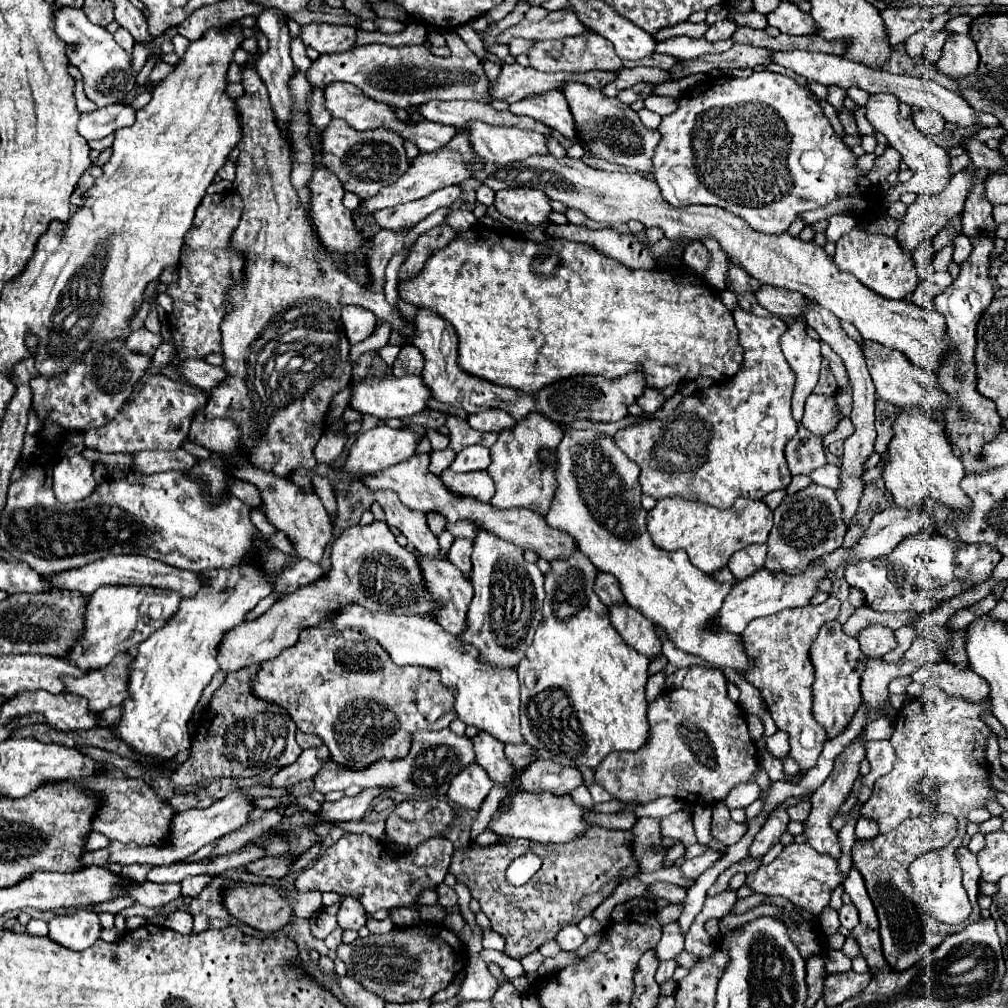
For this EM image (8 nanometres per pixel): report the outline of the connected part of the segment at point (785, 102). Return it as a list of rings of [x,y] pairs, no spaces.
[[[756,71],[750,77],[708,77],[704,79],[696,89],[692,89],[692,93],[684,93],[678,99],[678,107],[674,113],[664,115],[662,123],[658,127],[658,133],[662,135],[660,145],[656,147],[656,153],[652,157],[652,177],[658,183],[662,197],[676,207],[684,207],[684,205],[716,205],[722,207],[738,217],[742,217],[750,227],[756,227],[756,231],[762,233],[784,233],[786,231],[786,209],[818,209],[824,205],[830,205],[832,201],[840,199],[840,197],[848,197],[848,199],[864,199],[864,201],[880,201],[880,195],[876,189],[872,189],[874,185],[870,183],[870,179],[858,171],[858,157],[852,153],[850,147],[844,145],[844,141],[834,133],[832,125],[828,123],[828,119],[824,117],[818,99],[814,95],[810,95],[808,89],[802,89],[792,77],[788,75],[780,75],[780,73],[770,73],[770,71]]]

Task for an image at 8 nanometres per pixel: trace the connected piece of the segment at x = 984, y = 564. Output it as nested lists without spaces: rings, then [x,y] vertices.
[[[910,535],[904,541],[900,541],[896,545],[896,549],[888,555],[888,557],[880,557],[880,559],[870,559],[870,561],[856,561],[852,565],[848,565],[846,569],[846,581],[850,587],[860,587],[866,595],[866,605],[872,607],[874,611],[890,611],[890,613],[898,613],[898,611],[920,611],[920,613],[928,613],[932,609],[938,607],[936,601],[936,593],[940,591],[942,585],[946,583],[966,583],[966,585],[976,585],[976,583],[984,583],[986,579],[990,579],[996,563],[1002,559],[998,549],[992,549],[990,545],[966,545],[960,541],[950,541],[944,535]]]

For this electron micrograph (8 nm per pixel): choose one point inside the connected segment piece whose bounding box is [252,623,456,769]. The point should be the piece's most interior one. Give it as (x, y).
(340, 685)

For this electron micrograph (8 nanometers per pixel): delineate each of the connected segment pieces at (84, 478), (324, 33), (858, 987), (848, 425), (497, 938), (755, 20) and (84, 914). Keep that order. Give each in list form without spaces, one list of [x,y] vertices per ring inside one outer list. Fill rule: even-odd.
[[[82,455],[66,457],[54,467],[54,495],[60,503],[82,501],[96,487],[92,477],[92,463]]]
[[[306,25],[300,31],[300,37],[306,47],[316,49],[318,53],[340,53],[348,51],[356,43],[356,29],[348,25]]]
[[[848,971],[848,973],[836,973],[836,975],[828,975],[826,977],[826,987],[832,987],[832,985],[836,985],[836,989],[838,989],[838,1005],[840,1003],[844,1003],[848,997],[854,997],[856,993],[860,993],[866,985],[868,985],[868,981],[872,979],[872,975],[870,973],[862,973],[862,975],[858,975],[858,973],[854,973],[854,971]]]
[[[844,417],[839,422],[835,430],[830,432],[824,437],[823,446],[827,447],[832,442],[837,441],[838,439],[846,439],[854,432],[854,426],[848,417]]]
[[[482,929],[482,947],[502,951],[504,949],[504,939],[502,939],[502,935],[498,935],[492,929]]]
[[[755,10],[743,14],[729,13],[728,18],[739,25],[748,25],[754,29],[765,30],[768,26],[766,16]]]
[[[76,911],[70,915],[56,915],[48,921],[50,933],[48,937],[68,949],[82,951],[100,937],[100,919],[96,913],[90,911]]]

